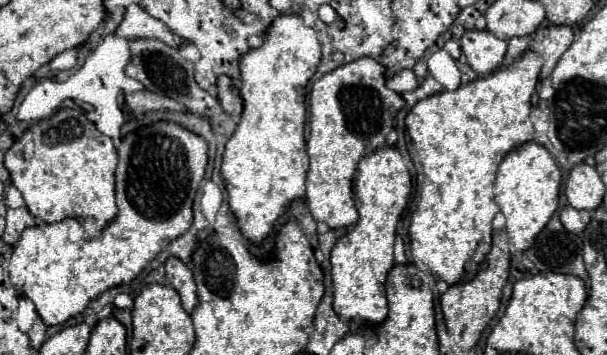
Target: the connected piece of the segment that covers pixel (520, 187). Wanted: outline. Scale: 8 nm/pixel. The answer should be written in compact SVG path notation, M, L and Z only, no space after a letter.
M538 141L518 143L500 161L496 179L496 199L506 217L506 229L514 249L526 249L540 229L548 223L558 205L558 191L562 185L562 171L554 155Z

